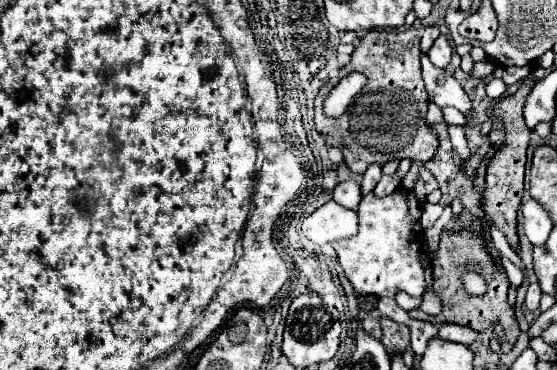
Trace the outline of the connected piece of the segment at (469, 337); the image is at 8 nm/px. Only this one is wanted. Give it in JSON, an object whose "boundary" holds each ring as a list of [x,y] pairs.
{"boundary":[[[440,324],[438,336],[442,340],[460,342],[460,344],[466,344],[466,346],[472,346],[478,338],[478,334],[474,330],[468,330],[468,326],[456,326],[456,324]]]}

